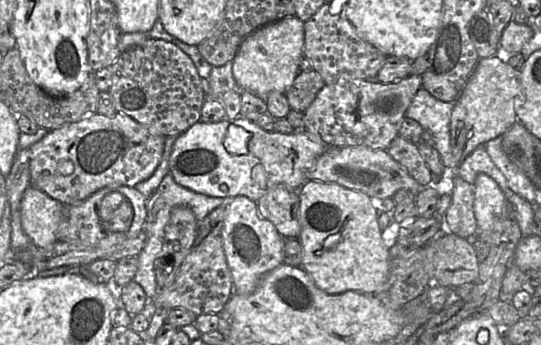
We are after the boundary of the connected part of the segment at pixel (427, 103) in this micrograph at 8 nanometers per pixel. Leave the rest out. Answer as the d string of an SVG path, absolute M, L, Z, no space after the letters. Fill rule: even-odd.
M420 88L408 106L405 116L417 121L431 132L441 161L445 167L455 168L451 147L450 119L454 102L444 102Z

